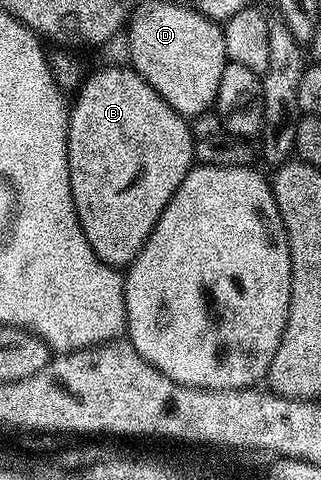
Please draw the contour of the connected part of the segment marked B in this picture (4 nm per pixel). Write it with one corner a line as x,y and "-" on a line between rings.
112,65
109,69
98,70
97,73
89,72
80,82
79,89
75,90
74,97
76,102
74,100
71,102
68,114
68,166
70,167
70,191
74,195
76,214
94,255
98,255
98,259
102,259
102,263
107,265
127,267
136,258
138,251
142,251
146,239
154,231
166,203
170,203
182,179
186,179
188,172
194,168
192,126
181,113
174,111
174,107
170,107
170,103
166,103
166,99
162,99
162,95
158,95
158,91
154,91
154,87
150,87
150,83
146,83
146,79
142,79
142,75
138,75
131,67
123,69
120,65

